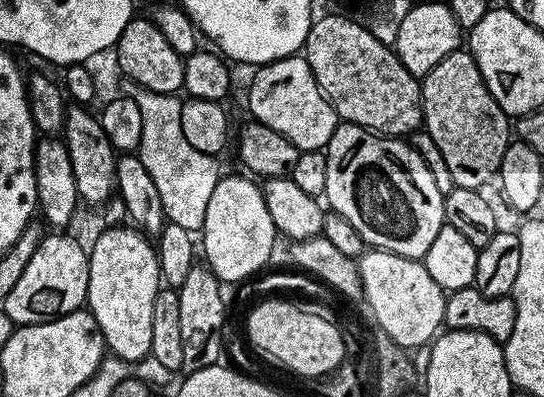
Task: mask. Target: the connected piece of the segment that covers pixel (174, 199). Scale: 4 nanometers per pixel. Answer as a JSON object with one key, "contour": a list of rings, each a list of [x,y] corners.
{"contour":[[[135,89],[132,94],[140,108],[140,117],[144,120],[144,129],[140,131],[140,144],[136,151],[142,159],[148,176],[160,191],[160,204],[164,204],[166,221],[180,224],[180,228],[191,232],[201,231],[204,224],[204,212],[208,212],[208,199],[220,177],[219,159],[212,154],[196,152],[188,144],[184,131],[180,128],[180,112],[183,99],[172,94],[157,94],[151,90]]]}

